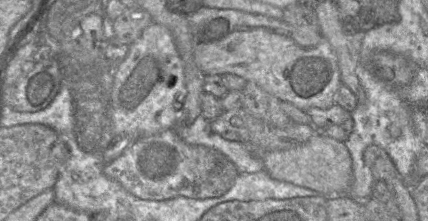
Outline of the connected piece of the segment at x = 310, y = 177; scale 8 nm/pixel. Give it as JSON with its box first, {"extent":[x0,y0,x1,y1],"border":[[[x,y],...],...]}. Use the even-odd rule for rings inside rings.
{"extent":[263,132,353,196],"border":[[[323,132],[287,150],[268,150],[263,155],[264,169],[276,180],[318,191],[324,196],[347,195],[353,180],[352,158],[344,144]]]}

